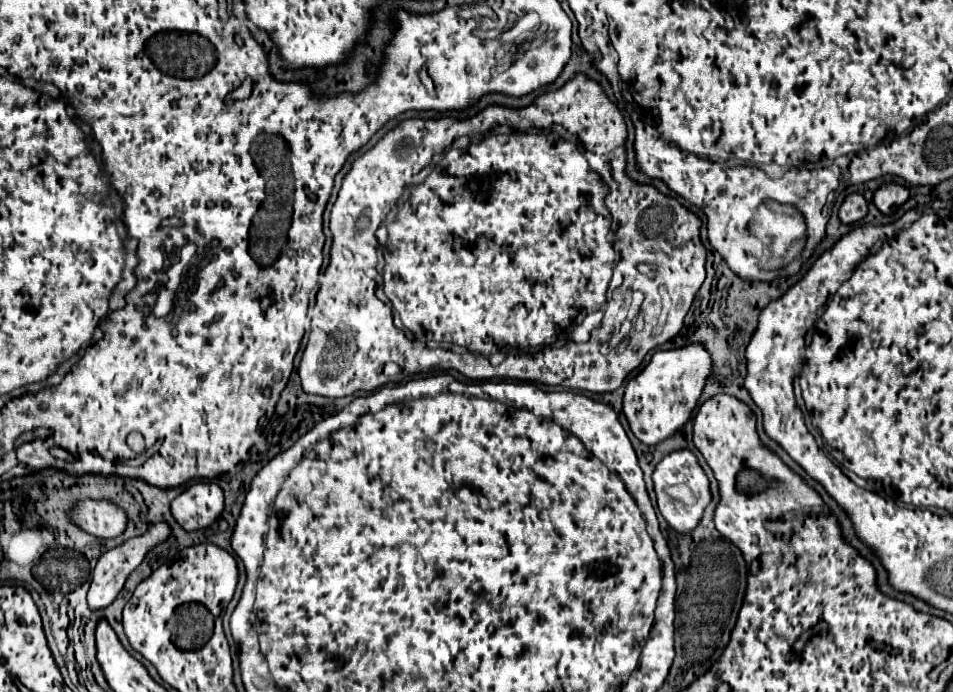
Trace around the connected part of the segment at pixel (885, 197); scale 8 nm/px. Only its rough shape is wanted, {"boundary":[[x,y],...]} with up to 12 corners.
{"boundary":[[884,185],[874,193],[874,205],[892,215],[906,201],[908,189]]}

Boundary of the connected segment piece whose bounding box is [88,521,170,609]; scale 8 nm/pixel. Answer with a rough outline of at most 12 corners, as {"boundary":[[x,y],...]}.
{"boundary":[[168,523],[106,551],[90,577],[90,609],[108,607],[128,575],[170,537]]}

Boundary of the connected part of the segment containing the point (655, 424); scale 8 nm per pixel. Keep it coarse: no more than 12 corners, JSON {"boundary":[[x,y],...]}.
{"boundary":[[702,343],[658,351],[628,381],[624,415],[644,445],[690,419],[714,375]]}

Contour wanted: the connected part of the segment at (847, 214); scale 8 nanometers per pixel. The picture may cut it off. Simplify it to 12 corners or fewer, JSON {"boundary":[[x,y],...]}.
{"boundary":[[848,195],[840,207],[844,225],[862,221],[868,205],[862,195]]}

